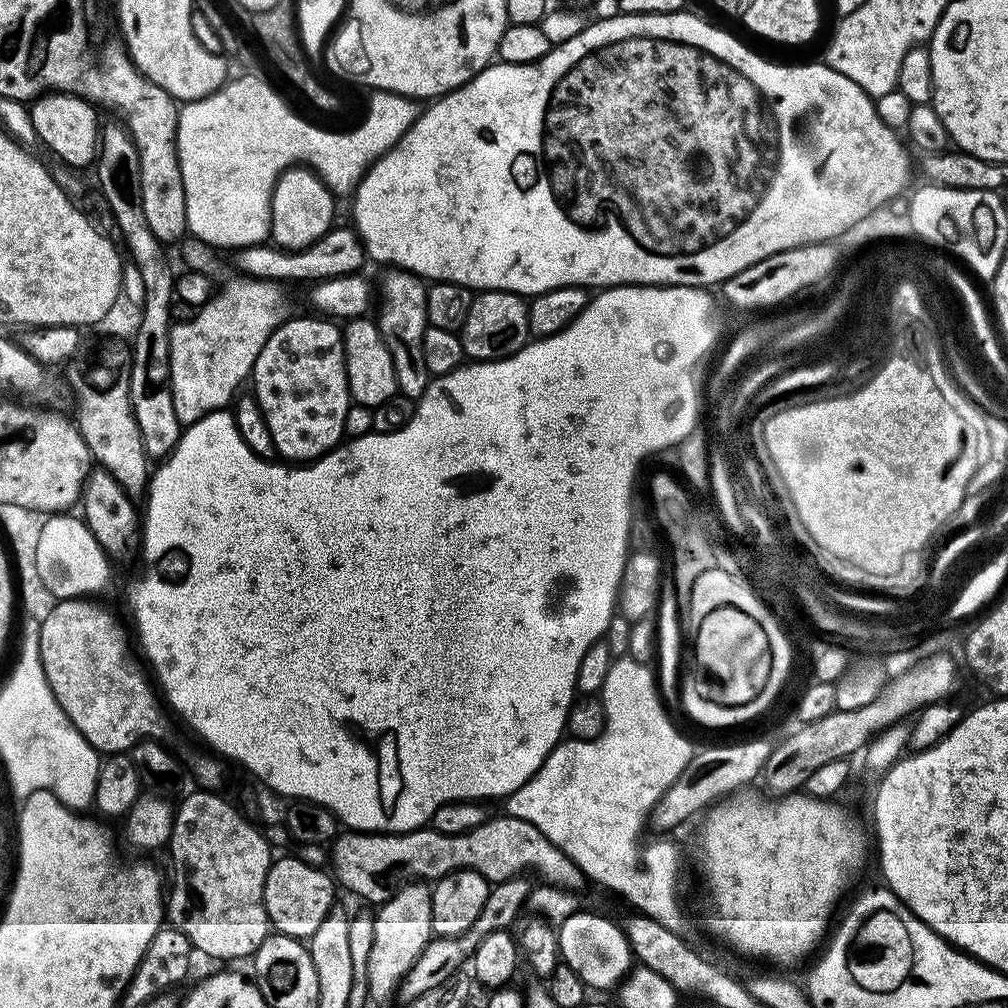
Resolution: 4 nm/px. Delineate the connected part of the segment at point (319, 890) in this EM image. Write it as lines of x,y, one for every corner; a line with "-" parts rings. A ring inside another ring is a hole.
292,854
292,856
284,856
281,858
273,859
272,865
270,866
270,870
266,874
266,886
264,887
264,905
266,906
266,914
268,915
268,923
271,925
273,929
281,936
292,936
298,941
304,942
307,941
312,935
318,930
318,926
321,926
323,920
326,918
329,911
331,911
334,905
334,899
332,899
332,884
334,888
334,880
331,875
327,876
327,871
324,868
315,868
314,866
310,866
305,862
305,860
300,859
299,855

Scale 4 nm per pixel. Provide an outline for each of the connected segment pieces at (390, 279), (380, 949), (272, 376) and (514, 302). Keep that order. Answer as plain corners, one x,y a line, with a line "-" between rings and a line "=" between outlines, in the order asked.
392,266
385,272
388,273
380,280
380,316
375,321
394,362
397,393
415,402
428,389
430,379
422,358
422,334
430,327
426,318
426,284
421,277
402,268
=
408,882
399,887
385,904
379,905
377,916
372,920
374,942
368,955
368,996
376,1004
388,1004
397,999
401,984
404,983
408,971
418,962
422,950
434,939
432,930
432,888
424,882
=
319,315
289,318
270,334
262,354
252,367
250,384
256,387
254,397
266,426
272,435
272,446
288,462
311,462
331,452
345,439
344,423
350,403
346,362
344,361
344,333
339,323
=
477,291
472,298
470,314
466,314
466,322
461,326
458,335
469,361
501,360
513,356
530,340
528,304
525,297
519,296
517,292

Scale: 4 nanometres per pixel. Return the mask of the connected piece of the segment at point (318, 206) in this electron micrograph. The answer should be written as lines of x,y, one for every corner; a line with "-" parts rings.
307,166
287,168
272,191
272,231
270,240
285,250
305,248
322,238
334,226
337,197
328,185

